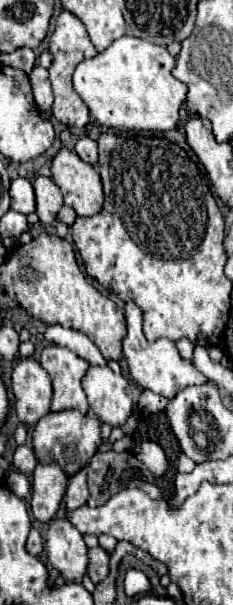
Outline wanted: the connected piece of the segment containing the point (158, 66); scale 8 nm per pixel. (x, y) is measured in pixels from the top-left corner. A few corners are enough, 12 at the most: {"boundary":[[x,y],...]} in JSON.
{"boundary":[[120,37],[78,63],[104,127],[170,131],[186,85],[166,47]]}

